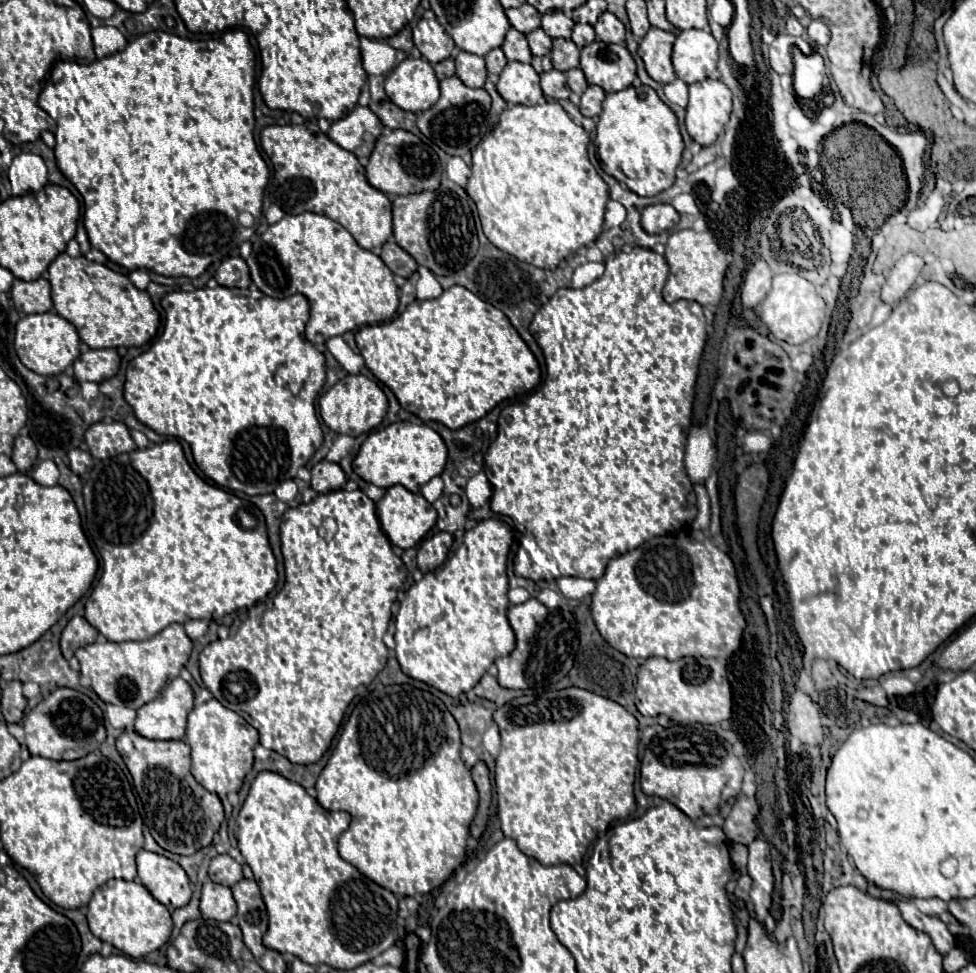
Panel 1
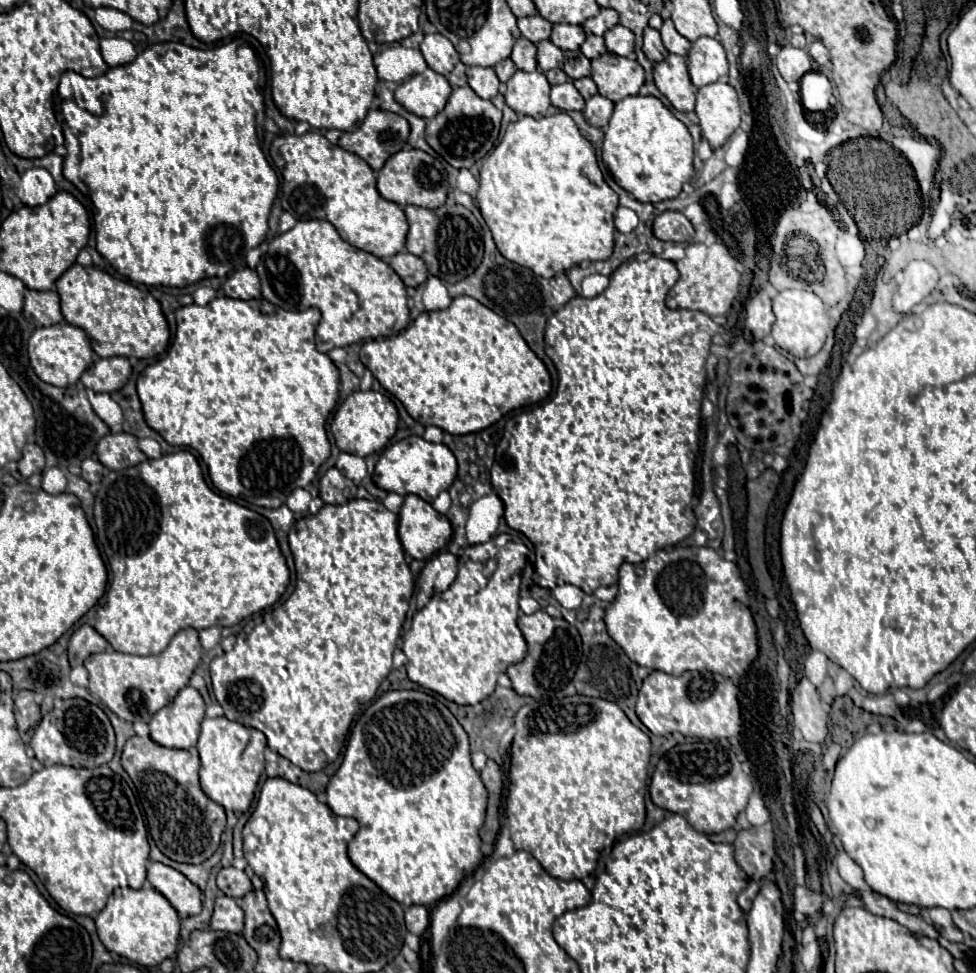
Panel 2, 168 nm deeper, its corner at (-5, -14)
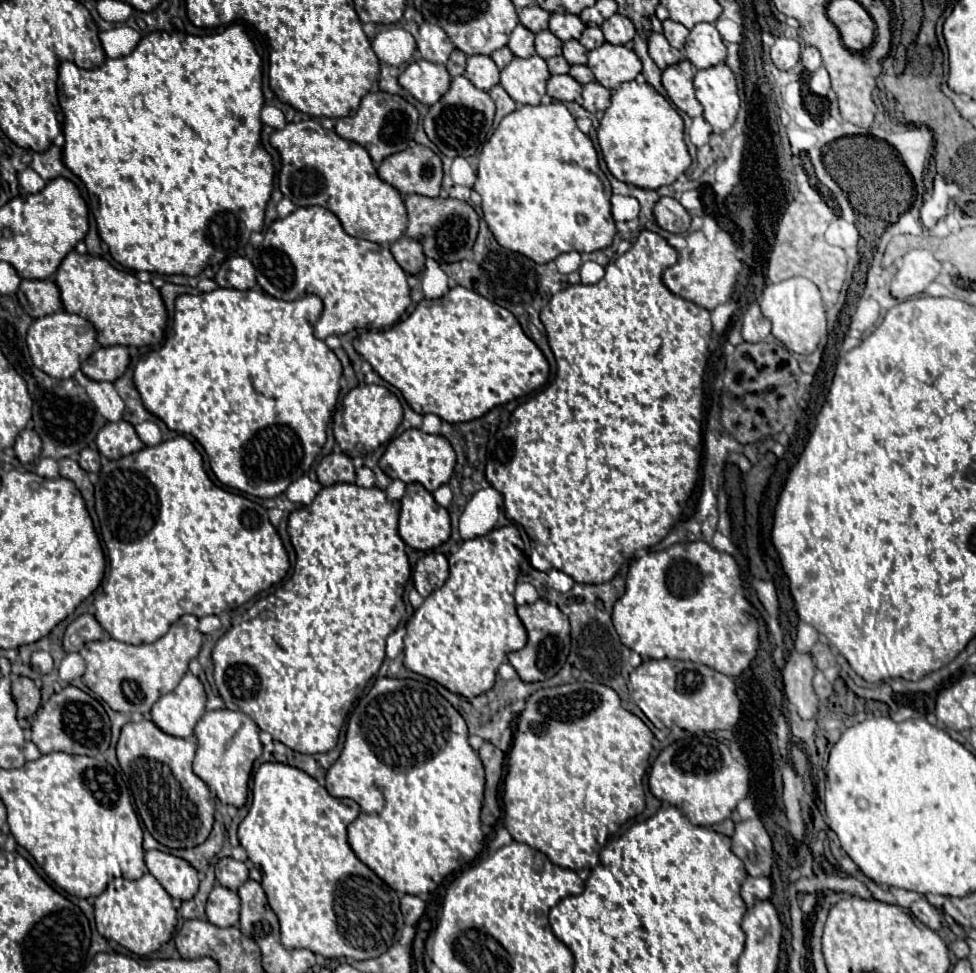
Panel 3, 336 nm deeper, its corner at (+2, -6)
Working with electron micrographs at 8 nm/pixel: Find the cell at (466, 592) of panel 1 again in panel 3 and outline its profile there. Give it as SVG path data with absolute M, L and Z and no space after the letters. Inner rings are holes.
M509 524L502 528L495 528L485 536L465 540L455 554L449 556L451 574L447 582L431 592L423 606L411 616L407 622L407 636L405 636L405 668L427 676L447 690L473 698L481 696L495 686L497 668L507 660L507 654L513 650L521 650L527 642L527 632L523 622L515 612L515 584L519 574L519 564L525 560L525 555L517 544L524 544L516 526Z

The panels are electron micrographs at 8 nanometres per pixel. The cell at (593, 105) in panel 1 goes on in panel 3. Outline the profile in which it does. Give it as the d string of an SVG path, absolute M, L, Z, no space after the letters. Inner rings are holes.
M589 82L583 86L583 96L581 96L581 106L595 114L599 110L605 110L609 106L611 100L611 90L607 90L605 86L601 86L599 82Z

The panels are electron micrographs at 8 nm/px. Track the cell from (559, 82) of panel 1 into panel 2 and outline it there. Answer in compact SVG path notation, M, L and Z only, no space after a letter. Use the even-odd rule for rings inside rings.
M572 82L552 86L550 100L552 100L552 106L556 106L556 108L560 108L564 112L584 110L584 98L580 96L580 92L574 88Z

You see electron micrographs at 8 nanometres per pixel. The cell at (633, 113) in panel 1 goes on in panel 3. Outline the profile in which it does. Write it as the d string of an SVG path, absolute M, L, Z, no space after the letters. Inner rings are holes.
M631 80L613 90L611 106L605 110L597 136L609 172L617 180L645 190L657 190L673 184L679 174L691 166L691 156L685 146L683 118L647 82L639 84Z

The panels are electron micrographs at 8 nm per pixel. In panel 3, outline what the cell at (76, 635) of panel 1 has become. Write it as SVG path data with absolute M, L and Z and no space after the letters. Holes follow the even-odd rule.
M81 614L67 626L63 636L63 648L65 652L79 652L81 646L85 646L87 642L103 640L103 638L107 638L107 632L95 620L95 616Z

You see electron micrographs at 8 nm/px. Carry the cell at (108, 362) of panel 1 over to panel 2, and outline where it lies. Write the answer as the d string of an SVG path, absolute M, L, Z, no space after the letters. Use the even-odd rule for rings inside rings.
M122 356L100 358L82 374L80 380L86 388L94 392L114 392L128 382L130 372L132 368L128 358L122 358Z

